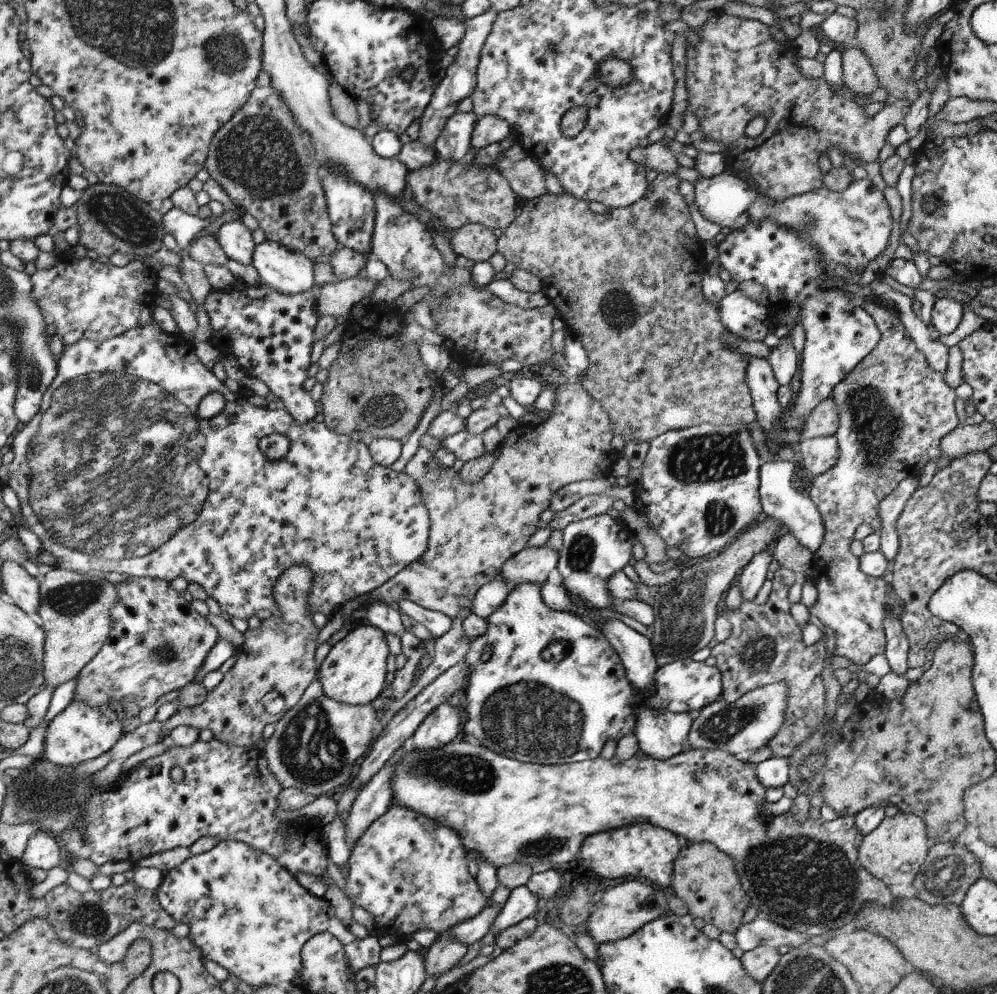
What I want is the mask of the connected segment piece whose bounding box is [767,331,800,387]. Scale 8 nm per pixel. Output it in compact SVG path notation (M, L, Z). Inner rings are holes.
M780 332L780 344L772 349L767 361L772 367L779 386L789 385L794 375L798 374L800 354L792 346L787 332Z

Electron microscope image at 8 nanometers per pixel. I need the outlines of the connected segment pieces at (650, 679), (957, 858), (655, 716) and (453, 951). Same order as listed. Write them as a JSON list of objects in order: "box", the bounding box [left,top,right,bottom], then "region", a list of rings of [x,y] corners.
[{"box":[590,619,659,696],"region":[[[608,619],[597,623],[593,623],[593,621],[590,622],[598,626],[610,641],[612,648],[618,653],[618,656],[625,666],[625,675],[628,677],[632,686],[641,692],[641,696],[654,693],[655,670],[659,667],[659,663],[658,659],[654,656],[651,640],[618,619]]]},{"box":[913,841,981,906],"region":[[[956,841],[936,843],[929,849],[913,886],[917,890],[917,896],[929,905],[952,903],[961,906],[968,889],[981,876],[981,864],[979,858],[967,846]]]},{"box":[634,707,694,761],"region":[[[637,707],[634,733],[640,752],[665,761],[684,750],[694,718],[687,715],[658,713],[650,707]]]},{"box":[424,932,468,977],"region":[[[447,932],[440,934],[440,938],[425,954],[424,964],[428,977],[439,977],[457,966],[461,959],[466,956],[468,947],[461,945],[456,939],[450,937]]]}]

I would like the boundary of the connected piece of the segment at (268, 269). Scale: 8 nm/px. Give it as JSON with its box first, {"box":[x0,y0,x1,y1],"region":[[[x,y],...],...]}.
{"box":[251,238,314,295],"region":[[[266,238],[257,244],[252,253],[251,264],[258,271],[261,282],[270,285],[278,292],[295,295],[314,288],[313,262],[305,254],[291,251],[278,241]]]}

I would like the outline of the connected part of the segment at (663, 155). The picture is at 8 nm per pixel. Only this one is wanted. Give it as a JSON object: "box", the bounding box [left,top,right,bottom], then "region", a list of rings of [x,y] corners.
{"box":[628,141,681,173],"region":[[[662,141],[646,145],[644,148],[633,148],[628,156],[633,163],[642,164],[648,171],[674,173],[681,167],[676,163],[675,153],[665,146]]]}

